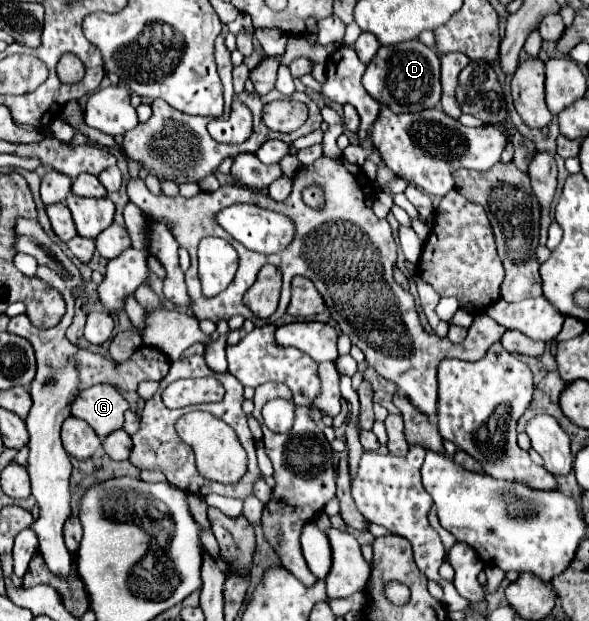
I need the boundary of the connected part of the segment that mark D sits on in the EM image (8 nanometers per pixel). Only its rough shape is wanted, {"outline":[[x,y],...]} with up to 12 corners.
{"outline":[[382,46],[362,84],[394,114],[440,102],[440,58]]}

